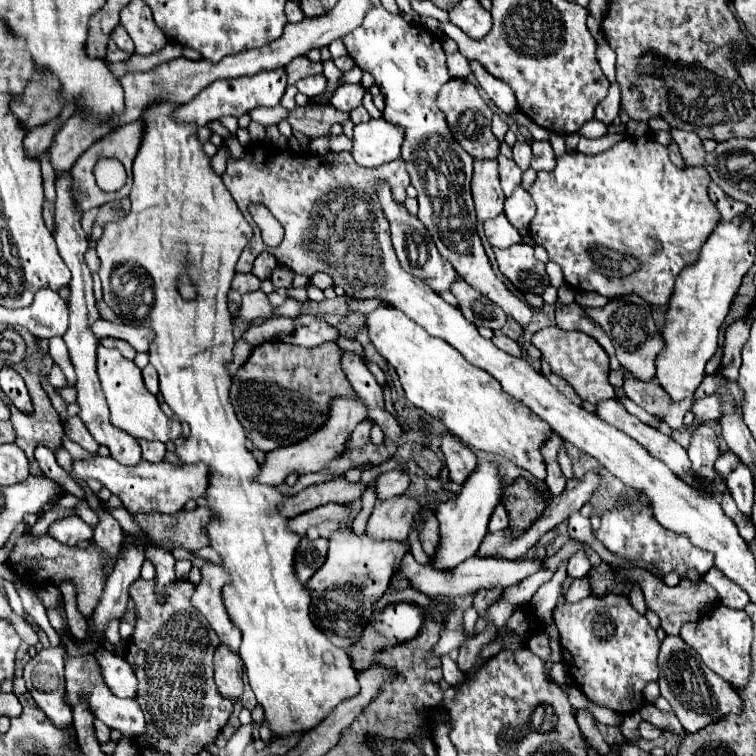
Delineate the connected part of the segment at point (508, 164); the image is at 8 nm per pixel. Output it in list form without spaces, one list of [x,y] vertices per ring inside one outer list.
[[[497,154],[497,162],[499,162],[499,176],[501,176],[501,186],[505,196],[511,196],[513,188],[517,184],[521,184],[521,170],[519,166],[513,162],[513,158],[507,158],[505,154]]]

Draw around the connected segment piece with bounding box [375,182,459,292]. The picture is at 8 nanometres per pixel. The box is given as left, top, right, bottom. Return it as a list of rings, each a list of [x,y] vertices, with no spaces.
[[[377,182],[375,186],[377,190],[377,196],[379,196],[379,202],[381,202],[381,208],[383,208],[383,214],[385,218],[389,220],[389,226],[391,226],[391,240],[393,240],[393,246],[395,246],[395,252],[397,252],[397,258],[401,262],[401,266],[421,278],[423,282],[427,282],[435,292],[443,292],[443,290],[451,290],[453,282],[457,282],[457,270],[451,268],[451,264],[437,252],[435,244],[433,244],[433,238],[429,236],[427,228],[421,224],[421,220],[417,216],[411,216],[407,212],[407,208],[399,202],[395,202],[393,194],[391,194],[391,188],[387,182]]]

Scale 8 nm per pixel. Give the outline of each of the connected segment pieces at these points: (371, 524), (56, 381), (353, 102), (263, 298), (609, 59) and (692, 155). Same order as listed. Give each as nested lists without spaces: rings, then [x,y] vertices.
[[[393,496],[389,500],[377,500],[375,510],[367,522],[369,536],[395,538],[395,540],[407,538],[419,508],[421,508],[419,502],[407,496]]]
[[[53,364],[51,372],[47,374],[47,380],[49,380],[49,384],[55,386],[55,388],[63,388],[63,386],[65,386],[65,376],[63,376],[63,372],[61,372],[61,368],[59,368],[57,364]]]
[[[343,84],[335,92],[331,104],[333,104],[333,108],[337,108],[341,112],[351,112],[353,108],[357,108],[361,104],[363,94],[365,94],[365,88],[361,84]]]
[[[261,290],[249,292],[241,300],[239,308],[239,318],[243,320],[253,320],[253,318],[271,318],[275,314],[275,306],[269,302],[269,296]]]
[[[601,42],[597,46],[597,60],[601,64],[603,74],[613,82],[615,80],[615,52],[609,48],[607,42]]]
[[[671,130],[671,136],[677,142],[687,166],[703,166],[705,150],[703,150],[701,138],[697,134],[685,132],[685,130]]]

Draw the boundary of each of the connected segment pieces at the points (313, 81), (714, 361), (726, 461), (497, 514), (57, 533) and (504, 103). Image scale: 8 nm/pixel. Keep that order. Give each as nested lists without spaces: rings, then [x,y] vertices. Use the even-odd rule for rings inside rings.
[[[317,74],[317,76],[307,76],[305,80],[299,80],[297,82],[297,90],[309,98],[315,98],[319,94],[323,94],[327,88],[327,78],[323,74]]]
[[[723,342],[719,344],[715,356],[707,362],[707,368],[705,368],[705,374],[707,374],[707,376],[711,376],[711,374],[715,374],[715,372],[719,370],[719,366],[721,366],[721,358],[723,358]]]
[[[727,450],[727,452],[723,452],[721,458],[717,460],[717,472],[721,472],[721,476],[727,476],[729,472],[733,472],[733,468],[737,468],[737,464],[739,464],[737,456]]]
[[[499,504],[499,508],[495,508],[491,520],[489,520],[489,532],[497,532],[497,530],[505,530],[509,528],[509,514],[505,510],[503,504]]]
[[[67,516],[61,520],[55,520],[49,526],[49,536],[55,538],[61,544],[75,546],[81,540],[91,540],[93,538],[93,528],[85,524],[79,516]]]
[[[469,60],[469,64],[471,64],[471,70],[473,70],[473,76],[481,84],[481,88],[487,92],[487,96],[491,98],[491,102],[497,108],[501,108],[505,114],[515,112],[517,110],[517,102],[515,102],[513,90],[505,82],[501,82],[499,78],[491,76],[477,60]]]

